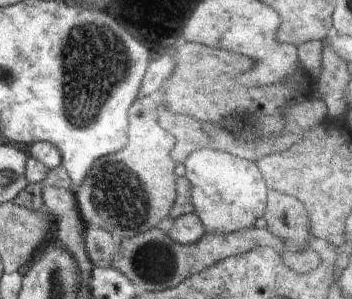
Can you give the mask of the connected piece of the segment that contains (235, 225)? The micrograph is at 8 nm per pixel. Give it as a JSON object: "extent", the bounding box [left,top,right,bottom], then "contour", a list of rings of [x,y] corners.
{"extent":[185,150,267,234],"contour":[[[199,150],[185,160],[185,177],[192,186],[191,198],[194,212],[203,223],[206,234],[225,234],[253,227],[253,222],[265,214],[267,208],[267,185],[261,171],[253,161],[216,150]]]}

